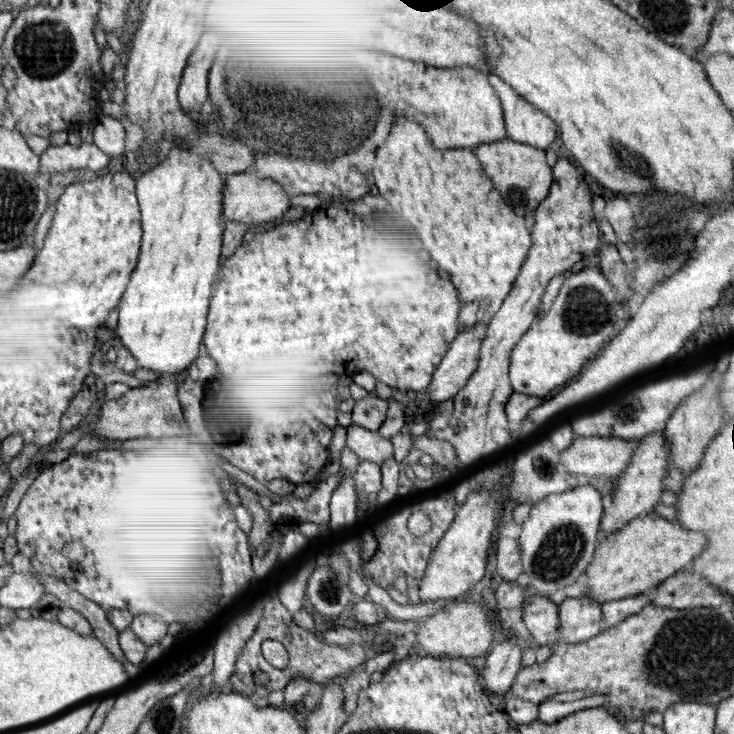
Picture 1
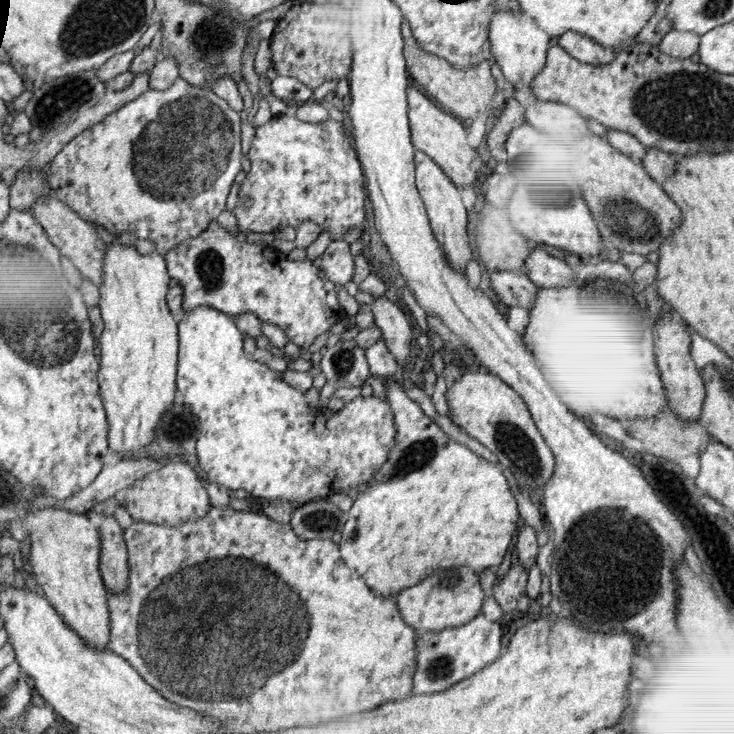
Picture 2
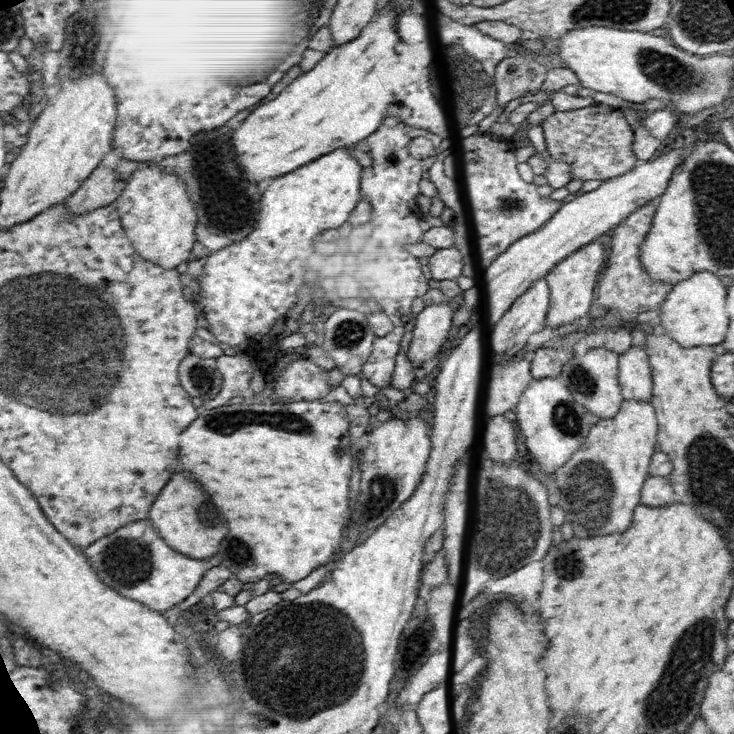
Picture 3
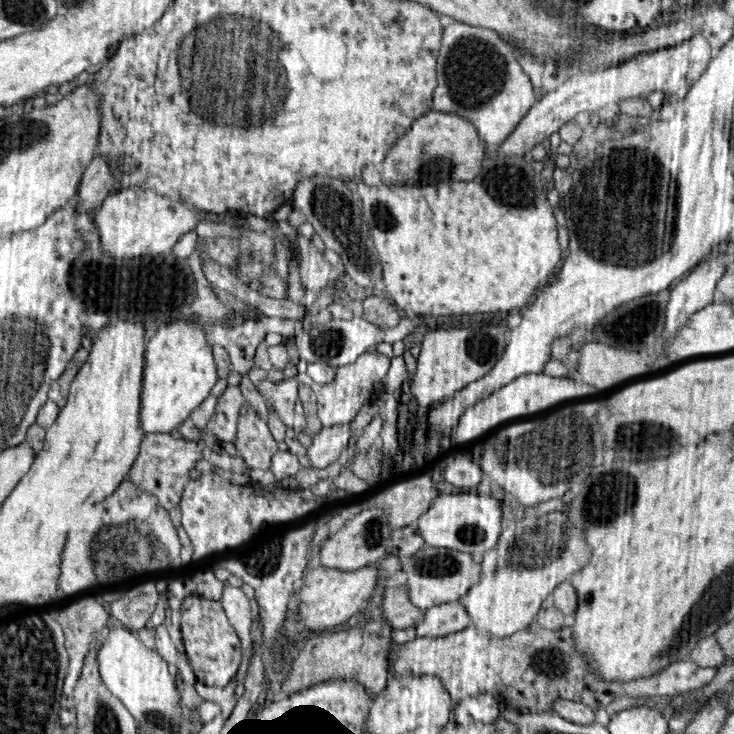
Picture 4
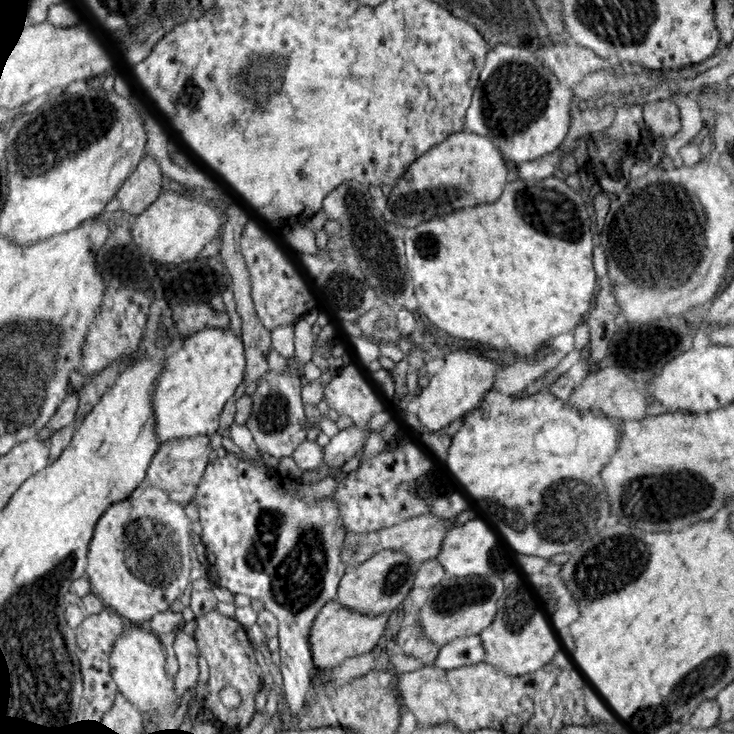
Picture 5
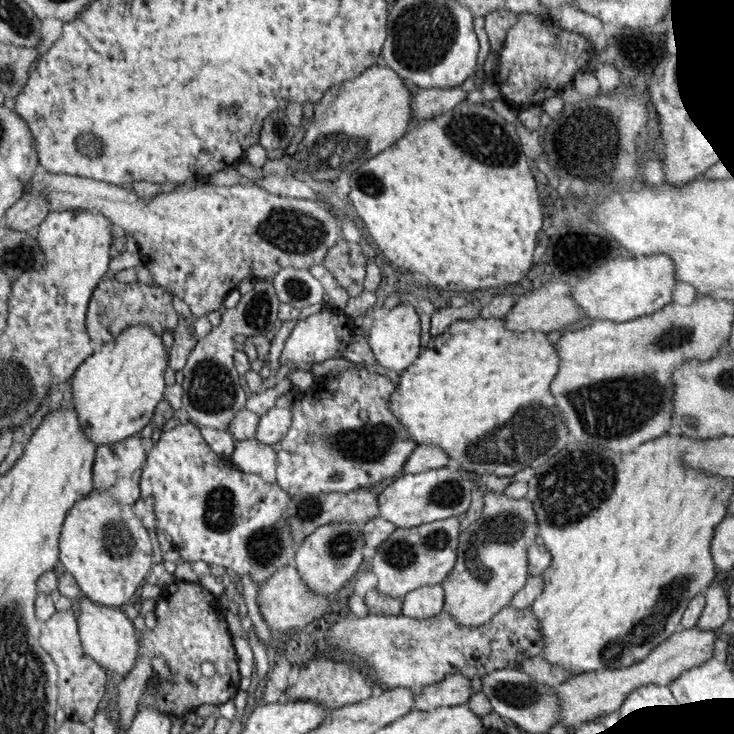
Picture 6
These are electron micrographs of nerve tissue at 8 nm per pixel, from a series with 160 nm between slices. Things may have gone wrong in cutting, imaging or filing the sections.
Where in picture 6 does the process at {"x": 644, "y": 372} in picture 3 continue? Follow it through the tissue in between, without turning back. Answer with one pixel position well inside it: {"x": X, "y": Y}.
{"x": 424, "y": 602}

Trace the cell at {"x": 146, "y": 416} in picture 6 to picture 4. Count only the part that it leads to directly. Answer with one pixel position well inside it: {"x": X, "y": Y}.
{"x": 180, "y": 372}

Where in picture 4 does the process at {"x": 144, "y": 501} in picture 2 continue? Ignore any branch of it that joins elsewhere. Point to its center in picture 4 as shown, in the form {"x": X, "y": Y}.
{"x": 136, "y": 222}

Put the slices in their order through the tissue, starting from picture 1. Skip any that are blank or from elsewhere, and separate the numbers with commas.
1, 2, 3, 4, 5, 6

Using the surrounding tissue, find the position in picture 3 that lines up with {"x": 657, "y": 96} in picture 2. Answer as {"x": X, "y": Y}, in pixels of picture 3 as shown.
{"x": 723, "y": 480}

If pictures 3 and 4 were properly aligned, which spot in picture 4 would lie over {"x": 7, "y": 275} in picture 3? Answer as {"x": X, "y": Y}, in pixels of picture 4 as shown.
{"x": 171, "y": 52}

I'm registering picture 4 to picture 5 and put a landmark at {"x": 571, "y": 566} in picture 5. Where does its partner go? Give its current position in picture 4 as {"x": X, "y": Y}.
{"x": 549, "y": 511}

